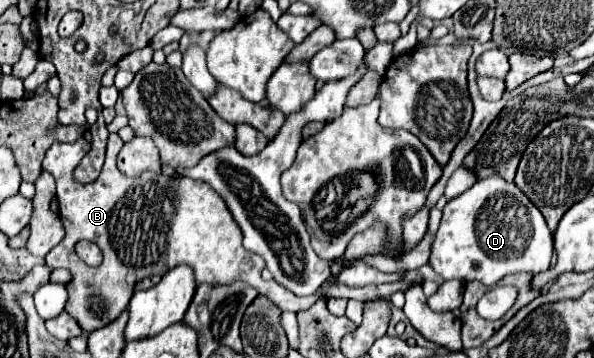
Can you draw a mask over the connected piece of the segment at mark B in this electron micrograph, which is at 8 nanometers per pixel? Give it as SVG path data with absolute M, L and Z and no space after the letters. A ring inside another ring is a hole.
M117 133L109 135L107 141L107 157L101 169L101 175L93 183L77 183L73 179L73 171L79 161L87 155L89 143L81 137L75 143L53 143L43 159L43 169L49 171L57 181L57 203L59 217L65 225L63 241L49 251L45 257L49 267L65 267L73 273L73 281L67 285L69 305L65 311L73 315L79 325L91 333L121 315L121 311L129 305L133 295L133 285L139 279L151 275L163 275L173 269L177 263L189 263L195 271L197 283L209 281L211 285L225 285L229 281L249 281L259 289L261 295L277 299L277 305L283 311L299 313L309 309L321 295L325 299L345 297L357 301L369 299L389 299L393 293L405 293L414 282L399 281L385 285L367 285L367 287L347 287L343 283L327 283L315 295L309 297L293 297L293 293L285 293L275 283L267 283L261 279L263 261L255 253L243 247L243 233L233 221L231 211L225 201L213 191L207 183L187 179L187 177L165 177L153 171L141 173L139 179L131 179L119 173L115 167L117 159ZM169 183L169 189L167 189ZM125 195L127 195L127 211L125 211ZM81 239L89 239L97 243L103 251L103 263L99 267L85 265L79 257L75 257L75 243ZM277 287L277 291L273 291Z

